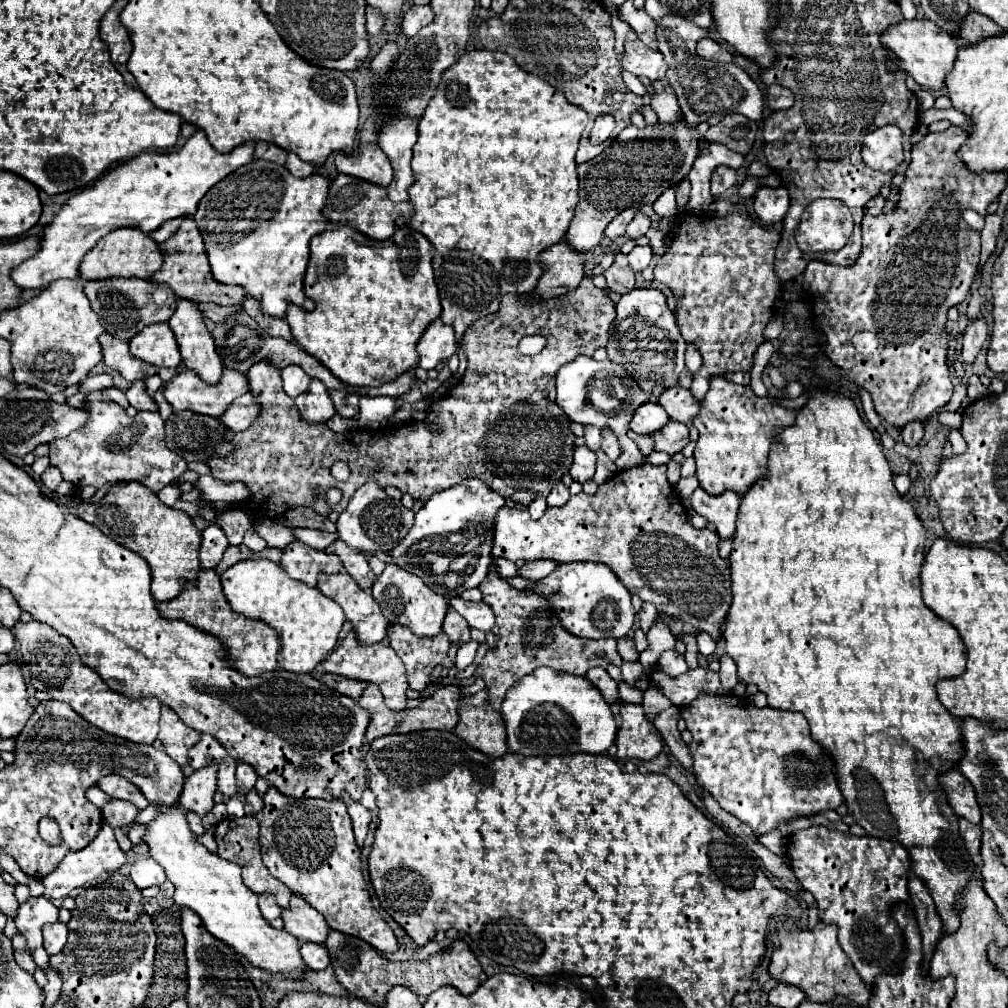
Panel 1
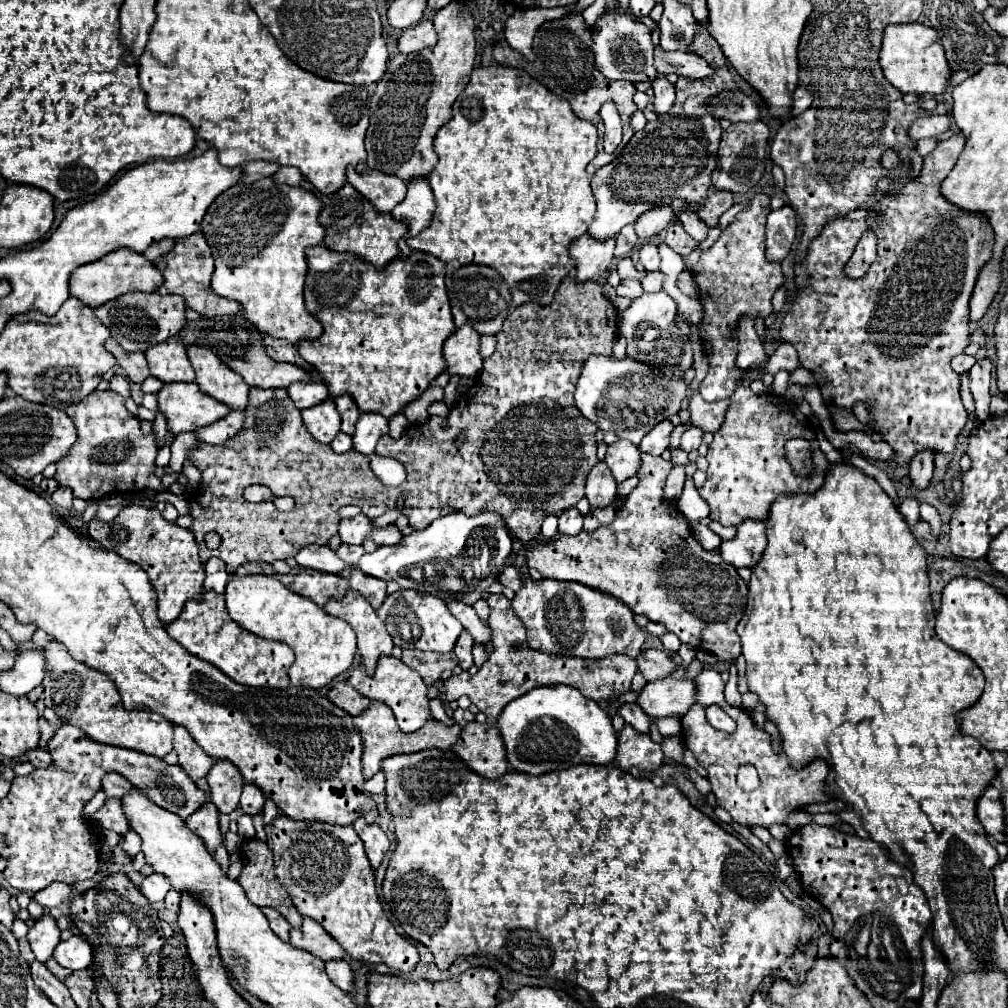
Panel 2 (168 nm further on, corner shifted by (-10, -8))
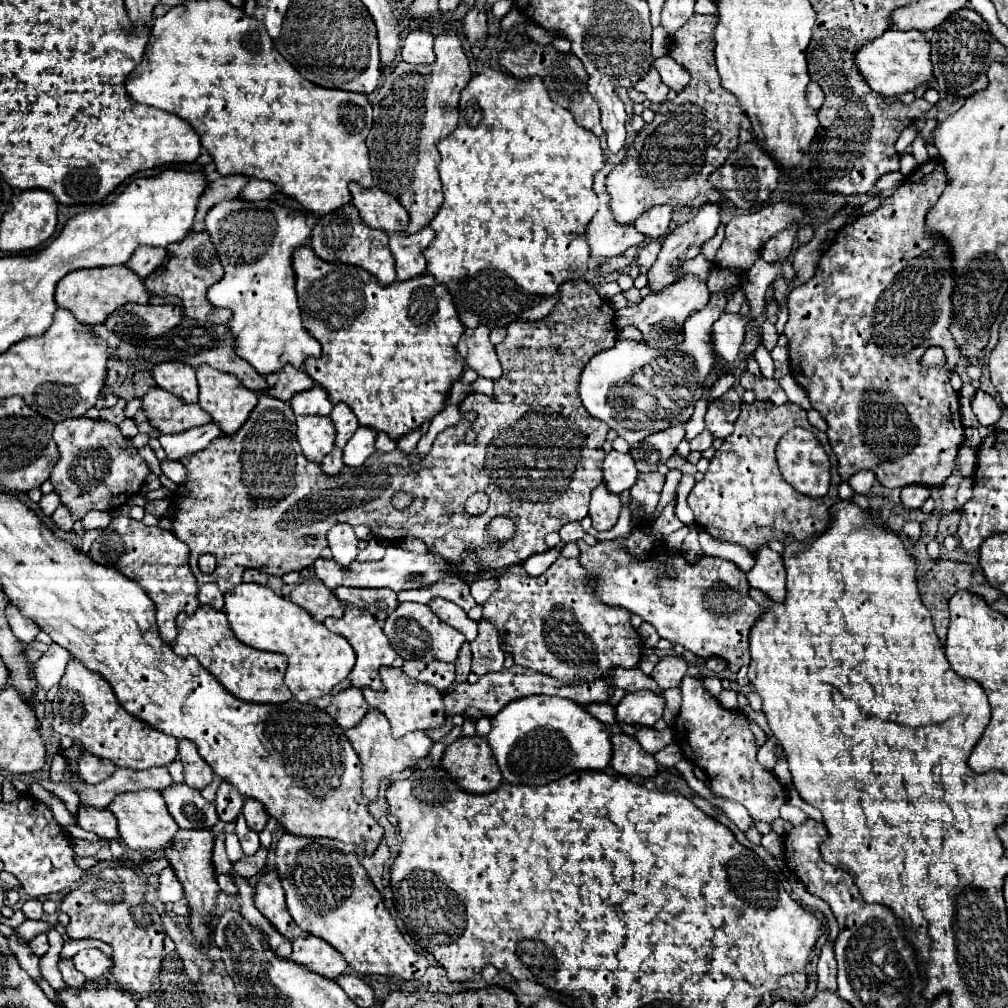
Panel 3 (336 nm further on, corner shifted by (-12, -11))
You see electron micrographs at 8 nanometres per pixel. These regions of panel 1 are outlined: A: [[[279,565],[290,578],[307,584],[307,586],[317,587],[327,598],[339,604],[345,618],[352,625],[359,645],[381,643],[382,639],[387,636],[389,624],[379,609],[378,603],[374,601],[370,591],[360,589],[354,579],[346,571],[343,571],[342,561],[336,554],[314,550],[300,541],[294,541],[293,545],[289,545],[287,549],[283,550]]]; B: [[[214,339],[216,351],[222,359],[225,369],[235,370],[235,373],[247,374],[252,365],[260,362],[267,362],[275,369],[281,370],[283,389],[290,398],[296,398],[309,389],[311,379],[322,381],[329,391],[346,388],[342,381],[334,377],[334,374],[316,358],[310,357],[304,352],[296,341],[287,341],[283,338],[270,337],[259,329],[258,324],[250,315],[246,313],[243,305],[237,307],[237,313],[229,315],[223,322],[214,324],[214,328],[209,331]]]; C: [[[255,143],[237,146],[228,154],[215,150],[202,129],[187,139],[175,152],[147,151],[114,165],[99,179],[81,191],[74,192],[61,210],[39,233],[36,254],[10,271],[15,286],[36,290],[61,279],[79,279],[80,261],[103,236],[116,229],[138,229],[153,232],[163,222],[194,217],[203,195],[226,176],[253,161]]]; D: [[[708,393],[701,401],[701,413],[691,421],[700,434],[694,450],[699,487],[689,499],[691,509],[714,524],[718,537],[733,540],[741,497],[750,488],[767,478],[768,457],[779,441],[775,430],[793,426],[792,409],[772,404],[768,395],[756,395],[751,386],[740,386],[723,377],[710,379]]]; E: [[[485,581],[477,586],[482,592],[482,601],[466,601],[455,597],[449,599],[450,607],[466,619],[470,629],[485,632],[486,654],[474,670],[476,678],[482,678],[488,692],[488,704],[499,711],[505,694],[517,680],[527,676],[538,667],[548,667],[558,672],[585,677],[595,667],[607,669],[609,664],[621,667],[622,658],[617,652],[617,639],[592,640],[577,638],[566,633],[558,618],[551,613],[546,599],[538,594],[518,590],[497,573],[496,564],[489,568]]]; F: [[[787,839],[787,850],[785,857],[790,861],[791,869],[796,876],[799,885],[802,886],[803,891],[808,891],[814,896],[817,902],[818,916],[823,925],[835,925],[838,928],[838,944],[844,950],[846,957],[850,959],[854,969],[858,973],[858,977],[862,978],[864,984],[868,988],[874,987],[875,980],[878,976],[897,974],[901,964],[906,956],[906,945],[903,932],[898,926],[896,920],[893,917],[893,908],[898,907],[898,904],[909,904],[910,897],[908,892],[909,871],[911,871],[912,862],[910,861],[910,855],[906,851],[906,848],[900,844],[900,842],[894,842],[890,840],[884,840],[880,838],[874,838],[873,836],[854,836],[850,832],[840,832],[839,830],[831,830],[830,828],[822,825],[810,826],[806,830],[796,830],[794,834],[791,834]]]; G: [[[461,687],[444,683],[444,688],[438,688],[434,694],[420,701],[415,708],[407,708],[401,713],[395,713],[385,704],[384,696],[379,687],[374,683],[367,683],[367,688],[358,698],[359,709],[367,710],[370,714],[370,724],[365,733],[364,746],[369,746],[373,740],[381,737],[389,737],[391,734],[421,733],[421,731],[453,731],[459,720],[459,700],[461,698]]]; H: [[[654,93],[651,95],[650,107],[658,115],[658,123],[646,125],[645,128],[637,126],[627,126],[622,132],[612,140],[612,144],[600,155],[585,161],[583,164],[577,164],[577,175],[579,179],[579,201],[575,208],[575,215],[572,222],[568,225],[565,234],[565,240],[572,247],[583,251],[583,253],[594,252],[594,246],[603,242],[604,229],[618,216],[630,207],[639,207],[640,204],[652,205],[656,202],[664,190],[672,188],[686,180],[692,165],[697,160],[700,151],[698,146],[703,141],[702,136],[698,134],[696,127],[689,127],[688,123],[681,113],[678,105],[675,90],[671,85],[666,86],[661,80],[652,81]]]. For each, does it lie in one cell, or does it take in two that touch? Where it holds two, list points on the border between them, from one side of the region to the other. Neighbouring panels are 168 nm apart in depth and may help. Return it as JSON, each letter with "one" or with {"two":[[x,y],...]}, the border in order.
{"A":{"two":[[342,571],[340,570],[333,574],[322,572],[316,579],[317,586]]},"B":{"two":[[281,371],[287,365],[295,364],[311,378]]},"C":"one","D":{"two":[[699,487],[715,496],[726,490],[732,490],[740,497]]},"E":{"two":[[482,601],[489,607],[494,616],[493,625],[485,632]]},"F":"one","G":"one","H":{"two":[[682,114],[673,123],[662,124],[658,121]]}}

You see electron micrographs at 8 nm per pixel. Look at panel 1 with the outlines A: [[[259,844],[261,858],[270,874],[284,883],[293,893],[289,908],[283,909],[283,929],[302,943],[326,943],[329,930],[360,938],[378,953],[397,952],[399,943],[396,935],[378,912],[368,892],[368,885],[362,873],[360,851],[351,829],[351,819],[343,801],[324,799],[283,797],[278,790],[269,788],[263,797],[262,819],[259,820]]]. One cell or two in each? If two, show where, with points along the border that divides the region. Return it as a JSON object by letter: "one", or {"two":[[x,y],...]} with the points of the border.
{"A":{"two":[[293,894],[296,893],[303,897],[331,928]]}}

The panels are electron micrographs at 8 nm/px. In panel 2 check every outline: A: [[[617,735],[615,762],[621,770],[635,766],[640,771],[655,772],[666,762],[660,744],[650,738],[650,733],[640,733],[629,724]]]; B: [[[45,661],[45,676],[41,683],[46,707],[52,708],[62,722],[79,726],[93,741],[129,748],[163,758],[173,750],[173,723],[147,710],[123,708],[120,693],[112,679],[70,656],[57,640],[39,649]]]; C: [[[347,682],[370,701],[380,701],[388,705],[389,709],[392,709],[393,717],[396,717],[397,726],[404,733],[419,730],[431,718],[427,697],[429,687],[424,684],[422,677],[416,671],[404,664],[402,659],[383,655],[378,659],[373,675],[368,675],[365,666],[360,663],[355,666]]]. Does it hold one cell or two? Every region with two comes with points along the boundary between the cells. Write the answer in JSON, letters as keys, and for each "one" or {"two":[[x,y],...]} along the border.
{"A":"one","B":"one","C":"one"}

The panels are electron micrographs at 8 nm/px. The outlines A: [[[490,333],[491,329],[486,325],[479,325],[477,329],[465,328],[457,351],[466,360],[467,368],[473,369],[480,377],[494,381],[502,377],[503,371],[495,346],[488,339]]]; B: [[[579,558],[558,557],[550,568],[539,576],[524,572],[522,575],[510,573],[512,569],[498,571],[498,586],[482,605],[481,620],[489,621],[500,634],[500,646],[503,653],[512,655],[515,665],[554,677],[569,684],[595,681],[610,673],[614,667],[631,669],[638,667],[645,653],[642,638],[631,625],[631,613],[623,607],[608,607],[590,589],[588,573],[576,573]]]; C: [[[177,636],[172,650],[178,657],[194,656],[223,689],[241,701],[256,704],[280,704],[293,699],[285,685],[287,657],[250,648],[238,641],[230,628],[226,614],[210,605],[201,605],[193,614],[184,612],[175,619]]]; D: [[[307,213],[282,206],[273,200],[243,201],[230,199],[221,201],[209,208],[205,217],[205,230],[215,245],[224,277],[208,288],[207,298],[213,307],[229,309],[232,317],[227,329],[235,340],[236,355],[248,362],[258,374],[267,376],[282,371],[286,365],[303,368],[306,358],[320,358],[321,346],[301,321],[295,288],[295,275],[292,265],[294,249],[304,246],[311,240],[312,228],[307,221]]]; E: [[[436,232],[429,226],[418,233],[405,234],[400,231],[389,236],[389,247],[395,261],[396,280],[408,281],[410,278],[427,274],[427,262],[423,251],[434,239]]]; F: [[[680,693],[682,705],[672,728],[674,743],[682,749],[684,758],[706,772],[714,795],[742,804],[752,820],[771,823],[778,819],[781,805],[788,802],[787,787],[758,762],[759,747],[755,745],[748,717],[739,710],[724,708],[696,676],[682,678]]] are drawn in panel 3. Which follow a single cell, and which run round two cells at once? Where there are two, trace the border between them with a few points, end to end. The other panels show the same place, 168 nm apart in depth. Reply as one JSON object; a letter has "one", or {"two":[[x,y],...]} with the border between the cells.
{"A":"one","B":"one","C":"one","D":"one","E":"one","F":"one"}

